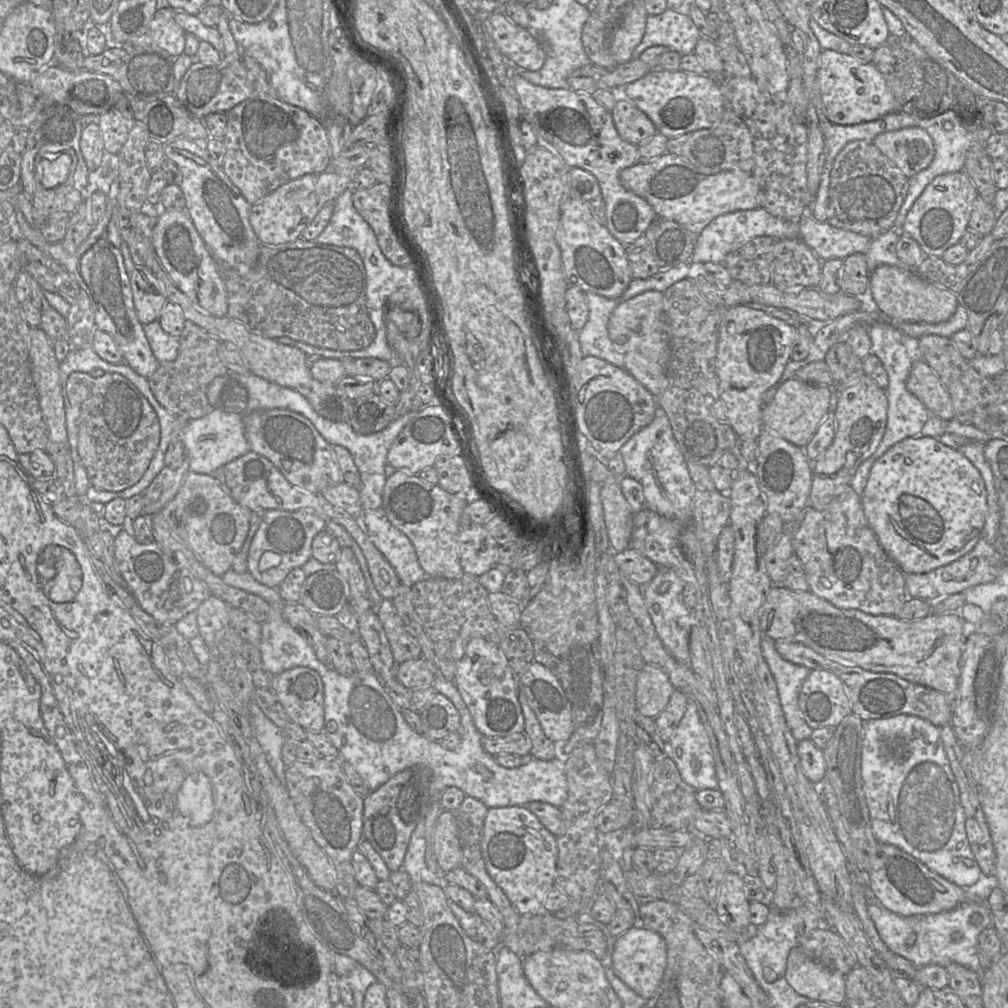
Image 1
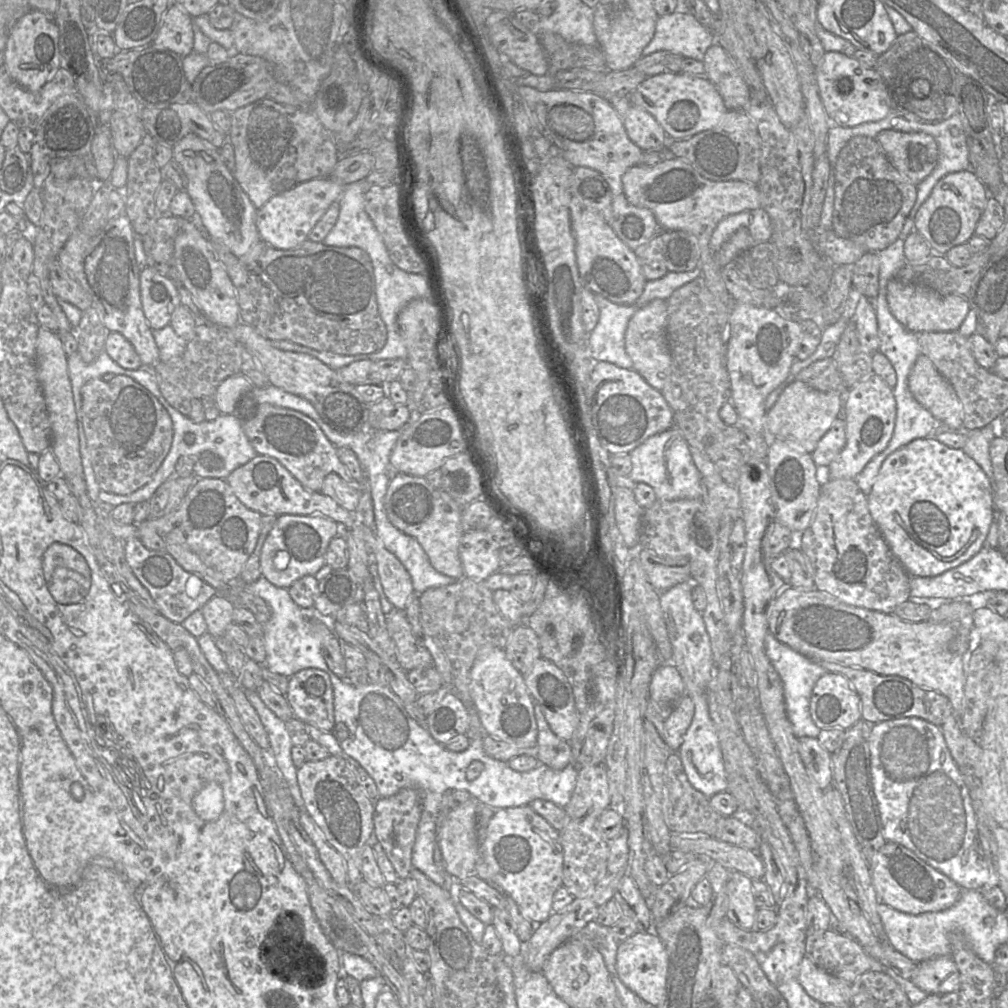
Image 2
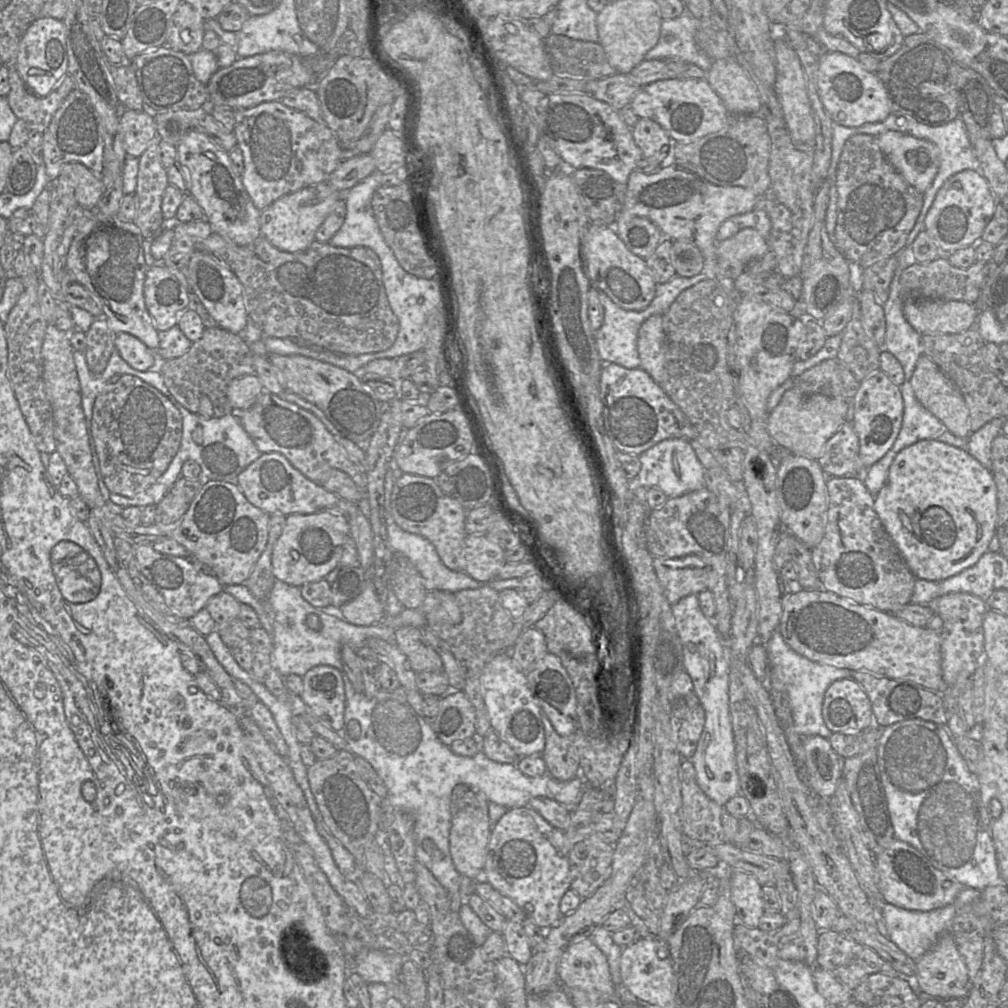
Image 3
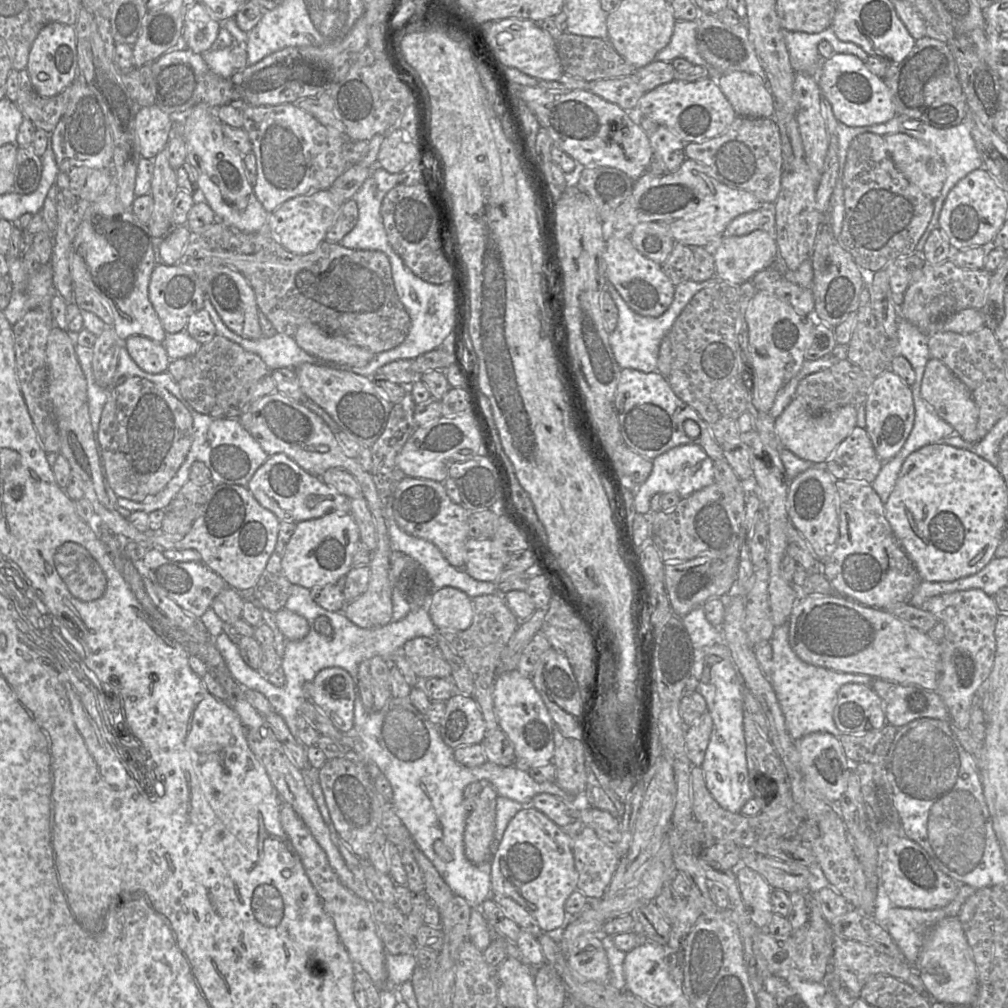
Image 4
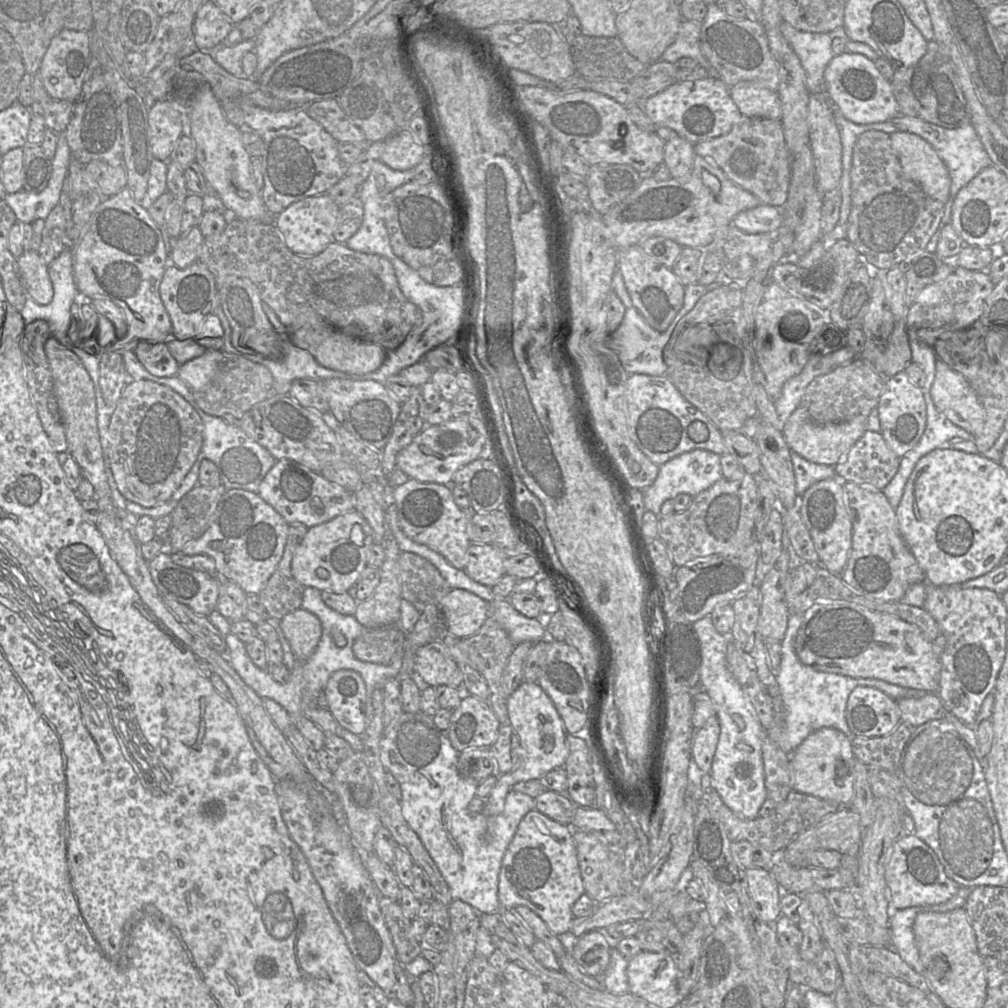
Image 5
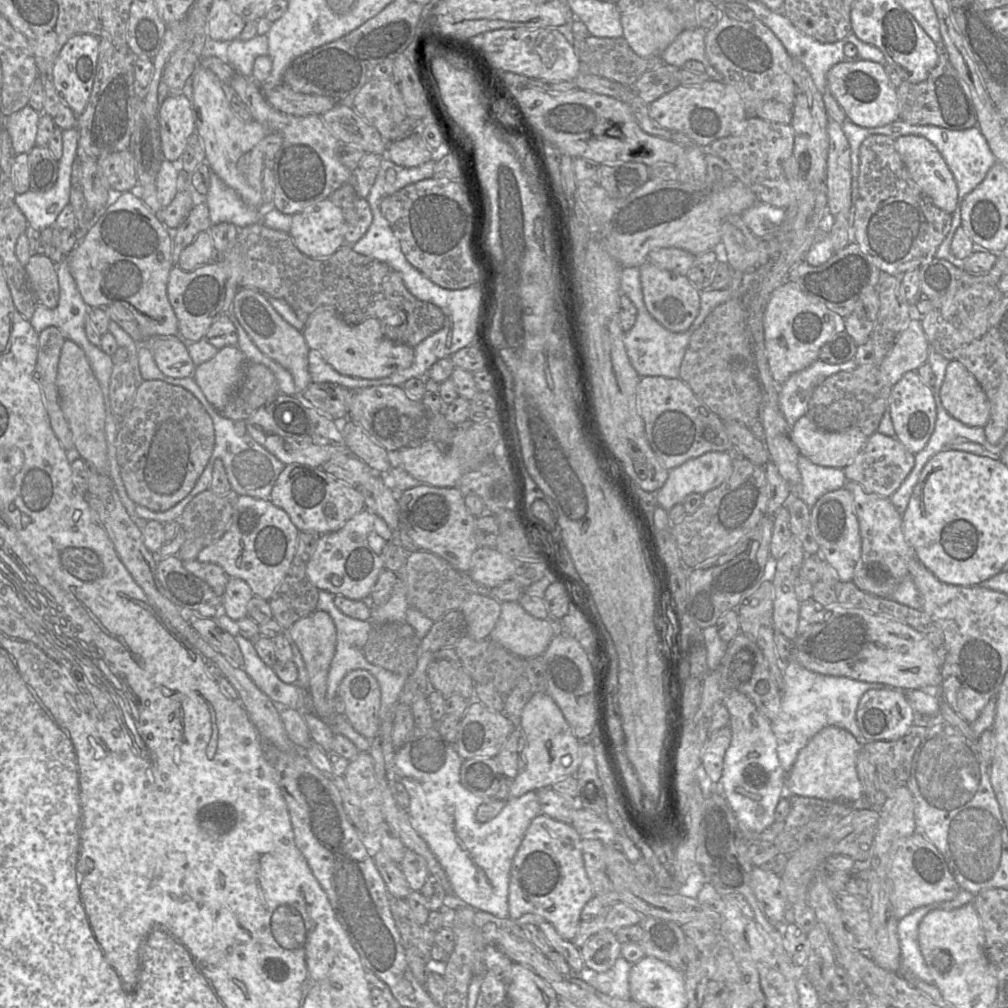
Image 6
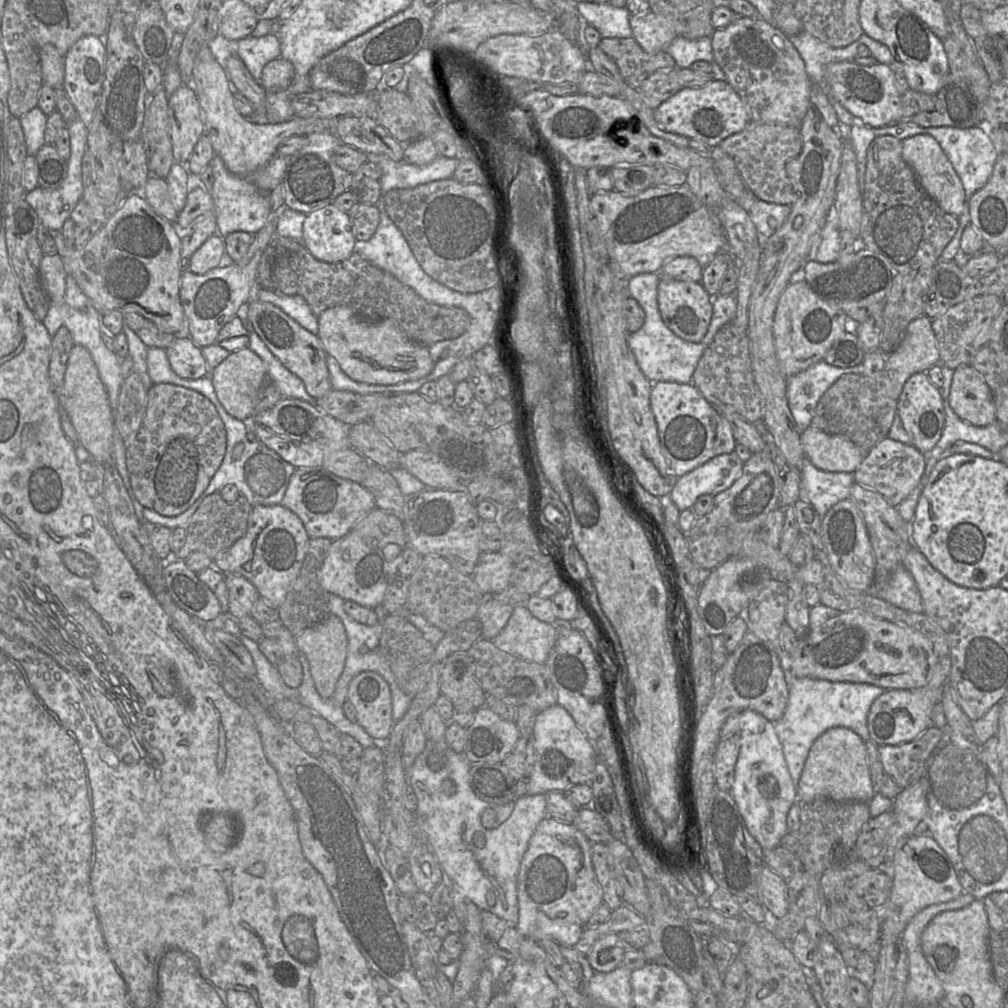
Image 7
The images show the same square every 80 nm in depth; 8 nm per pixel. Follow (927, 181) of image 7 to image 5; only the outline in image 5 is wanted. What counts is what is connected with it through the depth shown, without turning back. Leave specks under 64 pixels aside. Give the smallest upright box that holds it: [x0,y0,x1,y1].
[890,132,951,203]

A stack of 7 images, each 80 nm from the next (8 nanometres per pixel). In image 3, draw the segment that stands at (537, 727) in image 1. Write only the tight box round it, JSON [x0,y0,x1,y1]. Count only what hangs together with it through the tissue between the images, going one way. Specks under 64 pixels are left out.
[541,712,580,782]

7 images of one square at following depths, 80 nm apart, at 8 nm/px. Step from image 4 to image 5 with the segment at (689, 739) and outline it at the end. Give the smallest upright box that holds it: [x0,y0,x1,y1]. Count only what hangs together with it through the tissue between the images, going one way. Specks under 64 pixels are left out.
[691,716,720,774]

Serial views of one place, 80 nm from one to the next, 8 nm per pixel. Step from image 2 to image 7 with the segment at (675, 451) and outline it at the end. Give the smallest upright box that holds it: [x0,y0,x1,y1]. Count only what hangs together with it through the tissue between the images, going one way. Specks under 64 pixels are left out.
[669,451,743,512]

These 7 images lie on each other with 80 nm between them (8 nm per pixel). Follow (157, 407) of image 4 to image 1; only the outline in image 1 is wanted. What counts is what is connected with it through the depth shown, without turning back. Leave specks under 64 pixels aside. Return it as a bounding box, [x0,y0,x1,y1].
[65,372,161,492]

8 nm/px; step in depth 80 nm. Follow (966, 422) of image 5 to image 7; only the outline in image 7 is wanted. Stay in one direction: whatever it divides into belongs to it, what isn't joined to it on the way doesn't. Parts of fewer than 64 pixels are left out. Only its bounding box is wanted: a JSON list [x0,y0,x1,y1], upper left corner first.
[948,365,996,426]

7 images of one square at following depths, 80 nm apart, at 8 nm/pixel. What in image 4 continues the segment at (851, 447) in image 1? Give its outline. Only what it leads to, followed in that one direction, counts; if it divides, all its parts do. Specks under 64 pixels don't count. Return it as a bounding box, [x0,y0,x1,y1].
[864,371,915,462]

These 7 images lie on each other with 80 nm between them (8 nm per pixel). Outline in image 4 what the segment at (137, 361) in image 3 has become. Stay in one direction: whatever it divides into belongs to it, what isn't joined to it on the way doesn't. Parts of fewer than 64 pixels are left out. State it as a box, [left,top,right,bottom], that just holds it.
[124,336,171,372]

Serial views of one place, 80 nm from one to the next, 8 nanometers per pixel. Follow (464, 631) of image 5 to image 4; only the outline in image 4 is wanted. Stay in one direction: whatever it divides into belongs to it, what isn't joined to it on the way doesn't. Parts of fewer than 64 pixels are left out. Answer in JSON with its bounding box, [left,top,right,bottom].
[426,587,473,631]

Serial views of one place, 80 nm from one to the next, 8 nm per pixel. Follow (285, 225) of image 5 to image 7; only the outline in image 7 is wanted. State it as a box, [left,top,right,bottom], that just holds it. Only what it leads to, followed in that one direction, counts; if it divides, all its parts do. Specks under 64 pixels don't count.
[302,204,357,263]

